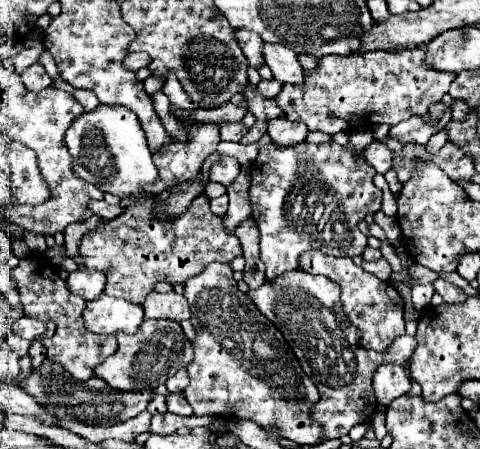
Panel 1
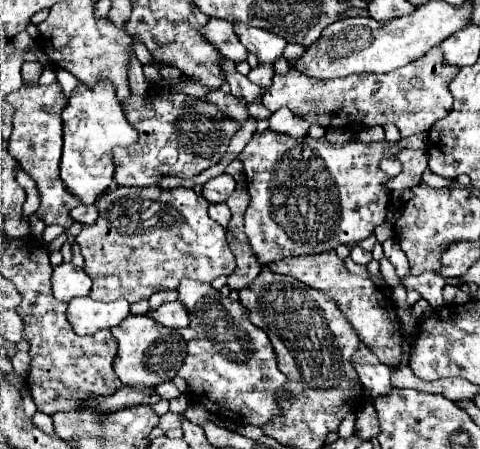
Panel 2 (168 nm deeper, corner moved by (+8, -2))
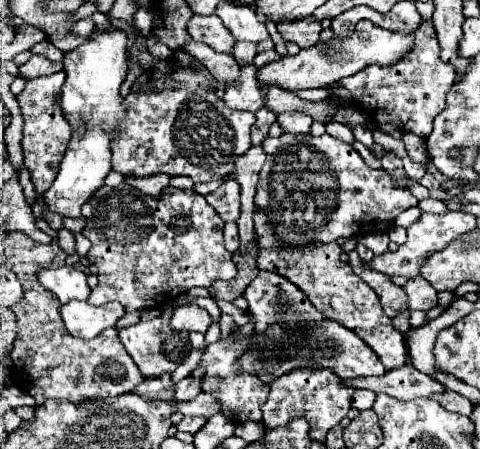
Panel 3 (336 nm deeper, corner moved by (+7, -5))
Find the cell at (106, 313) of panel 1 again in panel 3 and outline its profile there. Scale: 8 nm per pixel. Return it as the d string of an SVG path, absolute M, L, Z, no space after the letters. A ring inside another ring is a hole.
M69 301L61 307L61 319L67 331L81 339L93 339L101 331L115 327L123 315L125 309L117 301L105 303L101 307L95 307L87 301Z

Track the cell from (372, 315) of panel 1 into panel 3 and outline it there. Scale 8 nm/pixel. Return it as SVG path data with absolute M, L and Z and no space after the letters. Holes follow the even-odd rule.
M255 211L255 233L261 237L261 257L257 257L257 265L263 271L273 271L281 273L281 277L287 277L291 283L295 283L307 297L309 301L325 313L327 319L341 323L343 327L351 329L357 333L381 359L385 369L395 369L405 365L407 361L407 347L405 347L405 337L393 327L391 319L383 313L381 303L377 293L363 283L347 263L343 263L339 257L343 249L337 243L329 245L305 245L305 249L273 249L273 243L267 243L267 233L273 233L269 229L269 221L265 221L263 213Z

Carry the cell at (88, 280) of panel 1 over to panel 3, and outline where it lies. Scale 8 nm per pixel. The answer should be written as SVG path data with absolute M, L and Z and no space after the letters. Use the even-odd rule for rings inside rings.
M59 267L59 269L41 269L39 273L39 283L57 295L57 299L61 303L69 303L71 299L79 299L79 301L87 301L91 287L87 285L87 277L85 273L77 271L75 267Z

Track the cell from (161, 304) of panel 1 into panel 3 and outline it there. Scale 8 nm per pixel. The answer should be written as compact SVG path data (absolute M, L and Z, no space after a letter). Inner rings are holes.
M197 305L177 307L169 319L169 327L175 331L199 331L205 333L211 325L211 317L205 309Z

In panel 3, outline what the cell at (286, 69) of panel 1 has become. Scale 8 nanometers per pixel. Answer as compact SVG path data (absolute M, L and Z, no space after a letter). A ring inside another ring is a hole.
M225 3L217 7L217 15L221 17L223 25L231 31L237 41L251 41L261 43L269 39L265 25L257 19L255 11L241 3Z

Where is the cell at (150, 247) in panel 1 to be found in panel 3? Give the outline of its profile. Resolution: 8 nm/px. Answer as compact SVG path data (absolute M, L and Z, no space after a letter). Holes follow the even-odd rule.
M119 183L117 187L103 185L97 189L91 201L83 205L83 215L87 217L87 225L81 233L91 241L91 249L85 257L97 267L99 279L97 287L93 287L89 295L89 303L93 305L119 301L125 311L145 311L165 305L167 301L187 293L193 287L211 287L213 281L233 279L237 275L231 253L223 243L225 223L221 217L217 217L211 205L207 205L205 197L193 189L183 191L169 185L161 191L161 195L151 197L127 183Z

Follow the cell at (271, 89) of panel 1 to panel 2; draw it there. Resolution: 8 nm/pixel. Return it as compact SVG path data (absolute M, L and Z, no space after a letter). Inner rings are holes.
M260 64L256 68L252 68L248 74L248 78L262 88L268 88L272 84L272 76L274 76L274 68L272 66L260 66Z

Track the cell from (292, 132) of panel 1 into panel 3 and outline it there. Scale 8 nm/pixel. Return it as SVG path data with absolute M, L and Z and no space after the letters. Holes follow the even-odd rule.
M291 111L277 115L277 123L283 129L283 133L309 133L313 119L307 113Z

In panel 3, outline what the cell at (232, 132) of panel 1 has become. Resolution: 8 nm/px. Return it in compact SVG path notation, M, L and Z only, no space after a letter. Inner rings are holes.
M253 63L241 67L241 81L237 85L227 85L223 103L239 111L259 111L263 107L265 93L257 81L257 67Z

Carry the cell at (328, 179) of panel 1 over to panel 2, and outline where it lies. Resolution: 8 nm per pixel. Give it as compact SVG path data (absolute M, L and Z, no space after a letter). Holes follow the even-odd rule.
M272 130L254 134L238 158L244 164L248 192L252 196L244 226L258 260L268 264L290 256L334 250L338 244L352 244L368 238L374 228L386 220L386 206L390 202L390 190L386 188L390 176L380 170L378 162L396 156L396 152L398 150L390 150L382 142L330 144L326 138L288 138Z

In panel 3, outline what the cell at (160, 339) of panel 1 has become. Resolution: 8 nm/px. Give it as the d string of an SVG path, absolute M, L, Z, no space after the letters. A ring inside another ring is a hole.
M173 307L165 309L161 317L155 317L151 321L139 321L137 325L119 329L119 339L125 345L131 359L135 361L135 365L139 367L139 371L143 373L143 377L159 377L163 373L175 371L187 359L187 355L191 351L189 335L169 329L171 313L173 313Z

